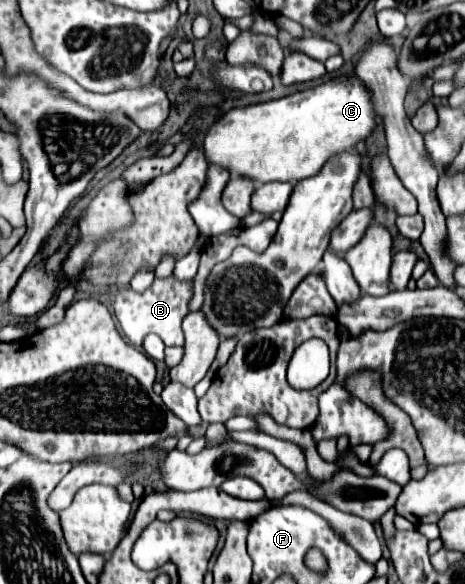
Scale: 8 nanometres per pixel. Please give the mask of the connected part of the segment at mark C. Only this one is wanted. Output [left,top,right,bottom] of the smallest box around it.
[204,78,378,182]

